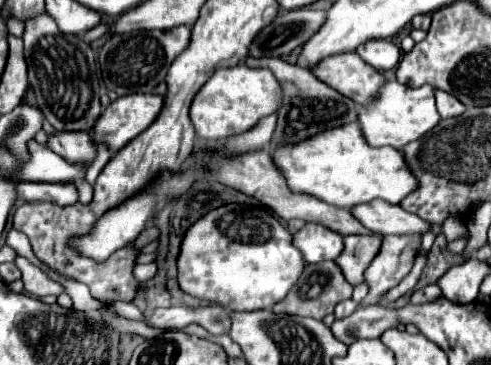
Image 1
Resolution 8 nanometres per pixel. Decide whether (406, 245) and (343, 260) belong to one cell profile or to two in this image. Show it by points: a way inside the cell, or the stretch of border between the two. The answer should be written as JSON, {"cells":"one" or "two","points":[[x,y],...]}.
{"cells":"two","points":[[364,283],[365,270],[369,267],[369,264],[371,264],[371,262],[375,259],[375,256],[377,256],[377,254],[379,253],[384,237]]}

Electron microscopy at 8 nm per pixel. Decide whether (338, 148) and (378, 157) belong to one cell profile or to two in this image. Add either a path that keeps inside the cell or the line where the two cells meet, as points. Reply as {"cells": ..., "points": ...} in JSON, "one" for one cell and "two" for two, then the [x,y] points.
{"cells":"one","points":[[335,156]]}

